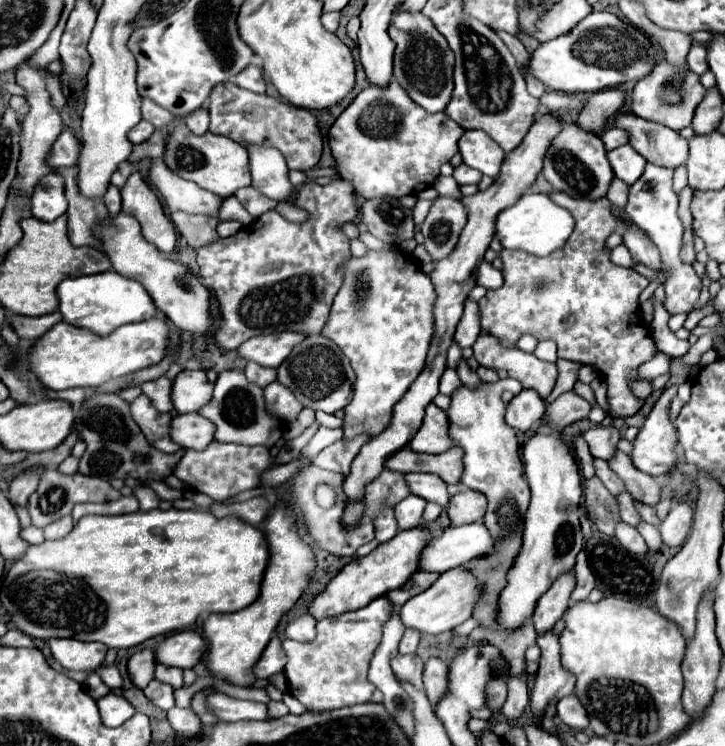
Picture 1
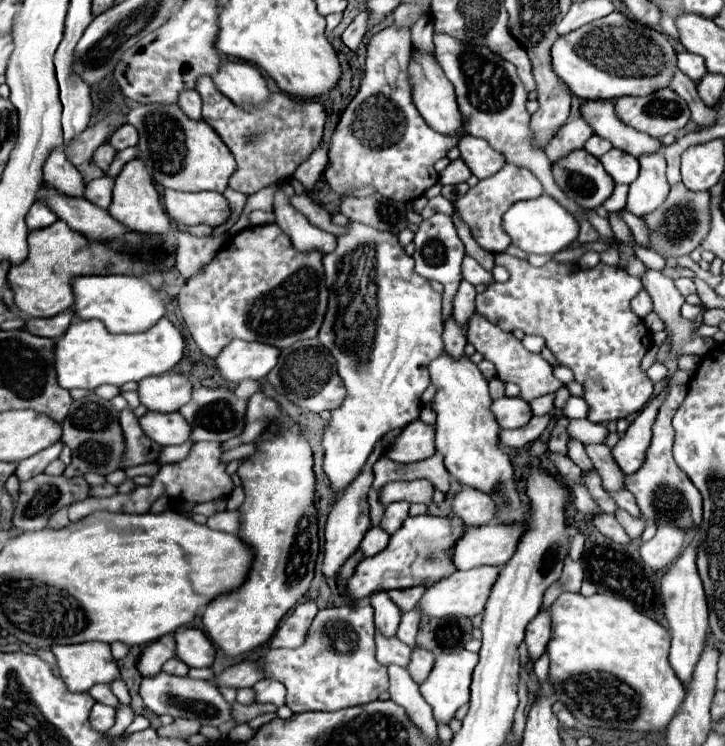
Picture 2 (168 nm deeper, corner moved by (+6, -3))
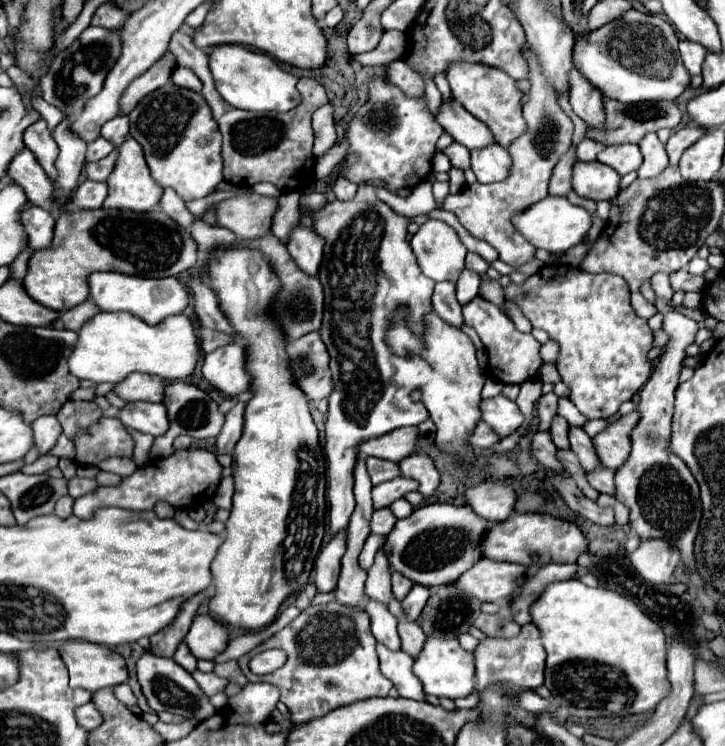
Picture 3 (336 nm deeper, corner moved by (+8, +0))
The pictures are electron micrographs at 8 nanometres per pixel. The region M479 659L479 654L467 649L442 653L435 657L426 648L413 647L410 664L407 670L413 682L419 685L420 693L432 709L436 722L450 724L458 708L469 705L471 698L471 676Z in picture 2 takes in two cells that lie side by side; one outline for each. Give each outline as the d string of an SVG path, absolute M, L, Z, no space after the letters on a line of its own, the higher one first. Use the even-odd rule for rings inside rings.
M413 647L413 652L410 664L407 670L413 678L413 682L421 685L426 681L426 677L431 672L431 667L434 667L435 655L433 652L426 650L426 648Z
M467 649L442 653L435 657L434 667L431 667L426 681L419 685L420 693L432 709L436 722L450 724L458 708L469 705L471 698L471 676L479 659L479 654Z

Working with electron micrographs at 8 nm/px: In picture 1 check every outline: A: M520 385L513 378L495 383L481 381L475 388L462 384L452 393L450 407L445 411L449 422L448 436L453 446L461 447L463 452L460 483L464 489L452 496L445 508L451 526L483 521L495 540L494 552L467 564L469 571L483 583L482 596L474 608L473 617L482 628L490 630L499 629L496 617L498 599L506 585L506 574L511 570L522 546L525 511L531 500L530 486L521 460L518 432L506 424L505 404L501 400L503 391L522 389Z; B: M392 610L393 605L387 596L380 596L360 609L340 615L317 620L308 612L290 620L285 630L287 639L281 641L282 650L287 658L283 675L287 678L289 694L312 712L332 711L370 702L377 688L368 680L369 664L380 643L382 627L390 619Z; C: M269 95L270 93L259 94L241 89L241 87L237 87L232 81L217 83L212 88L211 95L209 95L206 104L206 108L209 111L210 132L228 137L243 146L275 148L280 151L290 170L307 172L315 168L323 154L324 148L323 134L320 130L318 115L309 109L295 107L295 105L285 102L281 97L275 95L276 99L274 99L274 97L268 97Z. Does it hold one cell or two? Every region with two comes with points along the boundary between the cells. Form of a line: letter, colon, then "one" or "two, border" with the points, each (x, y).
A: two, border (464, 488), (469, 487), (477, 490), (486, 498), (487, 502), (483, 520)
B: two, border (317, 620), (314, 627), (316, 634), (309, 642), (300, 642), (291, 638), (287, 639)
C: one

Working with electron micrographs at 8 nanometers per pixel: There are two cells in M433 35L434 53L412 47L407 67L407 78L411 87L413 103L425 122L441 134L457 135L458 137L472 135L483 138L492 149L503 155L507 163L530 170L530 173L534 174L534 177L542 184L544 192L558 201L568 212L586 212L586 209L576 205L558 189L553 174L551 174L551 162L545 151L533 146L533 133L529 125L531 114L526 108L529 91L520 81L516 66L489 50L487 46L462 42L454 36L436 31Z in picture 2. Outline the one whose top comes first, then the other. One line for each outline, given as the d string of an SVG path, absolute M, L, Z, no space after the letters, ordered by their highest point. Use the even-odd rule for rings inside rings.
M436 31L433 35L433 54L442 67L445 78L448 78L454 87L467 135L483 138L492 149L503 155L507 163L530 170L542 184L544 192L564 206L568 212L586 212L586 209L576 205L558 189L551 174L551 162L545 151L533 146L533 133L529 125L531 114L526 108L529 91L520 81L516 66L489 50L487 46L462 42L454 36Z
M412 47L407 78L414 106L428 125L441 134L457 135L458 137L467 135L467 132L464 131L460 109L458 109L454 87L448 78L445 78L442 67L434 54Z

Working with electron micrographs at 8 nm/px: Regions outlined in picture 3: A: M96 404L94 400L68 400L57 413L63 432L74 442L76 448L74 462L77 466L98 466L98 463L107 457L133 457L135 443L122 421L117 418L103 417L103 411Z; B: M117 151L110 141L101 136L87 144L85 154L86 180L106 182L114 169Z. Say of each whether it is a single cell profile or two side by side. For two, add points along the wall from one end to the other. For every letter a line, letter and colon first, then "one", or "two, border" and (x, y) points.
A: two, border (102, 417), (86, 427), (71, 438)
B: two, border (114, 151), (98, 160), (85, 162)

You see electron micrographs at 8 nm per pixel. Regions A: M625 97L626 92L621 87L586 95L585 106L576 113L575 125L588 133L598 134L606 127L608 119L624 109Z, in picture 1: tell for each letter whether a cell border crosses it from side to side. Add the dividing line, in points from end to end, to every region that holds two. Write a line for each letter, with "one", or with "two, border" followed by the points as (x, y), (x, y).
A: one

